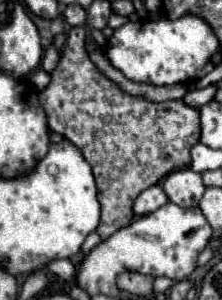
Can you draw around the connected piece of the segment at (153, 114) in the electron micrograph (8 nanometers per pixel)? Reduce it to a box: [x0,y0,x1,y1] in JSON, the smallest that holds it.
[39,27,199,241]

